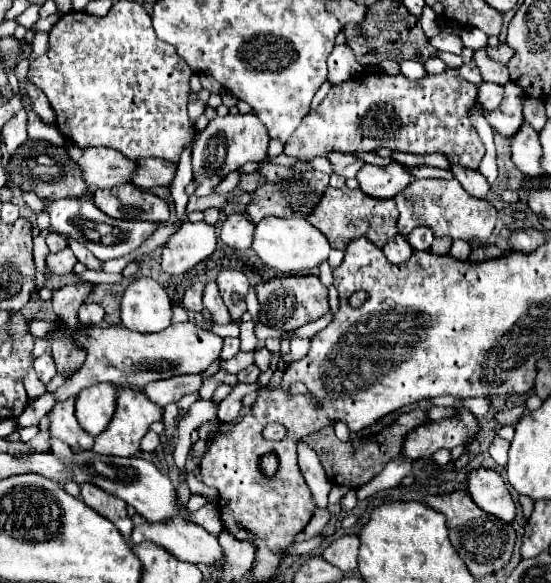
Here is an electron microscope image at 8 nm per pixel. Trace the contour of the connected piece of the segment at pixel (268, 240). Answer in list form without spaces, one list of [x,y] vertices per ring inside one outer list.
[[[264,218],[256,226],[252,250],[262,258],[262,262],[270,268],[276,268],[282,274],[298,274],[306,270],[318,268],[322,262],[328,260],[330,244],[328,238],[314,226],[310,226],[304,218]]]

